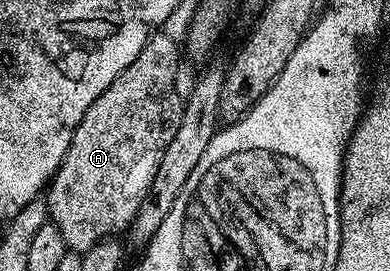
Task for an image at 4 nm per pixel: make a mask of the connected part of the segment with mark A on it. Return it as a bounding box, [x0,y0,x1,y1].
[45,30,184,252]

